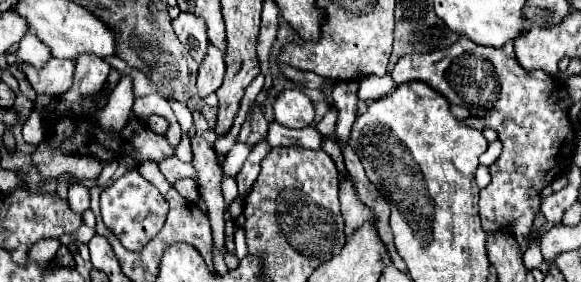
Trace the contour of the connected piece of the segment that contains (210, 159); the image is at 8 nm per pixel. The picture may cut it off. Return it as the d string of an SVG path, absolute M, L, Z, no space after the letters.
M201 136L191 138L193 148L193 166L197 168L199 188L205 188L205 204L209 208L213 242L217 250L225 252L225 220L223 220L223 196L221 196L221 168L217 164L215 150Z

